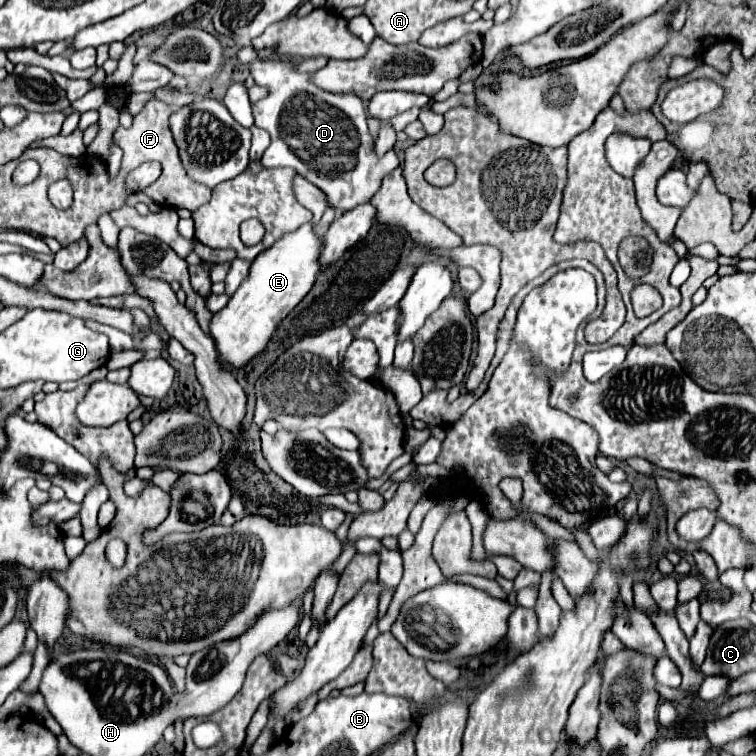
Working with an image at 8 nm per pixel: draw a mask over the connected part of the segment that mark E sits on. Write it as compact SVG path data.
M304 223L296 231L284 233L252 261L248 277L230 297L228 305L214 313L210 323L210 335L216 341L220 361L242 367L266 347L282 317L286 317L286 313L290 313L312 289L320 273L322 247L324 241L316 235L314 223Z

